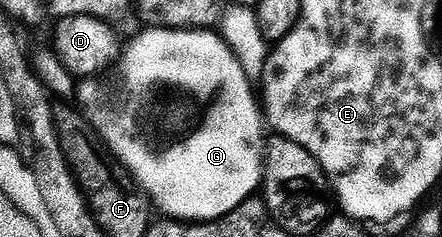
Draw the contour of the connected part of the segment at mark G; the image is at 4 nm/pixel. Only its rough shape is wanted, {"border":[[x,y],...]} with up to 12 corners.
{"border":[[144,29],[79,110],[176,221],[257,194],[266,123],[219,34]]}

